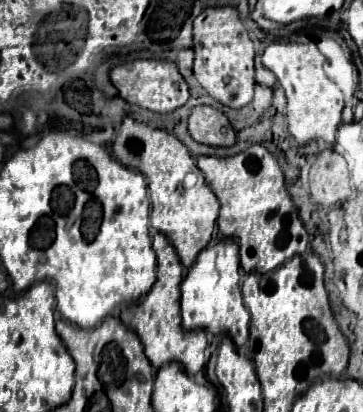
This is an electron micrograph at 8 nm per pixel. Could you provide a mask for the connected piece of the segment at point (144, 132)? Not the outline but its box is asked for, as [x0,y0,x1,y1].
[112,118,218,268]

